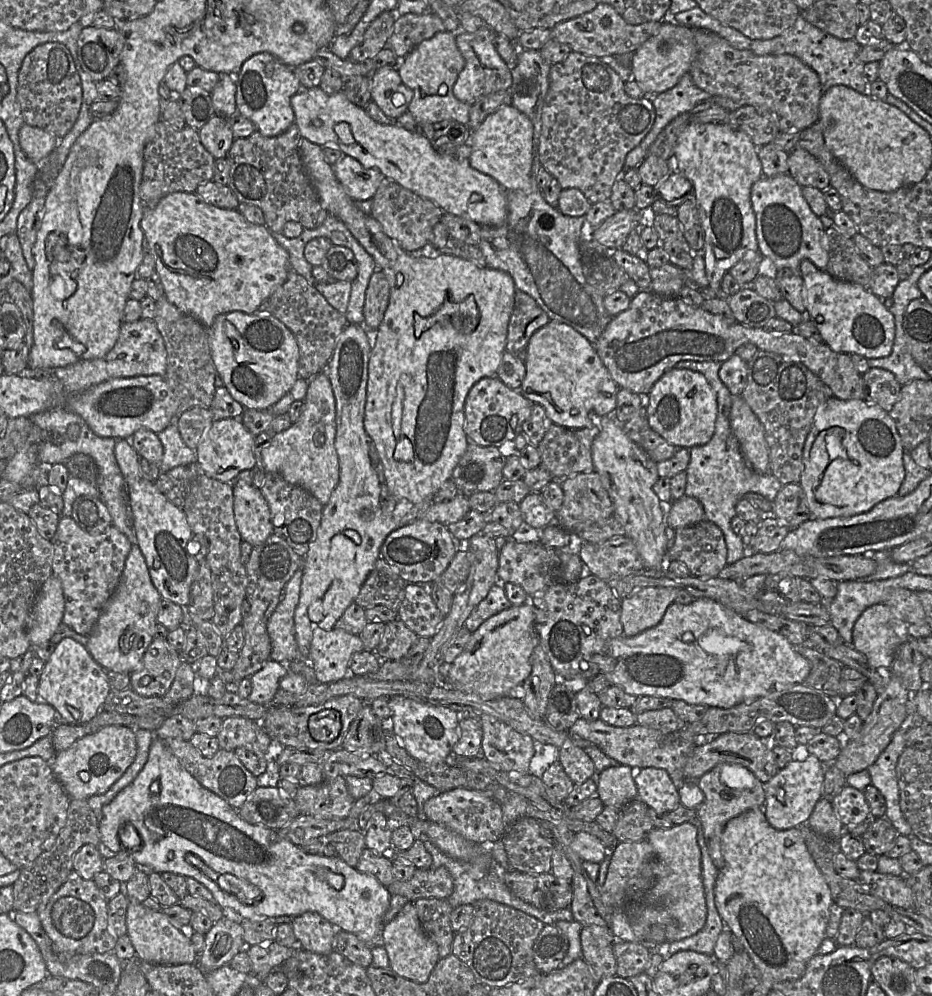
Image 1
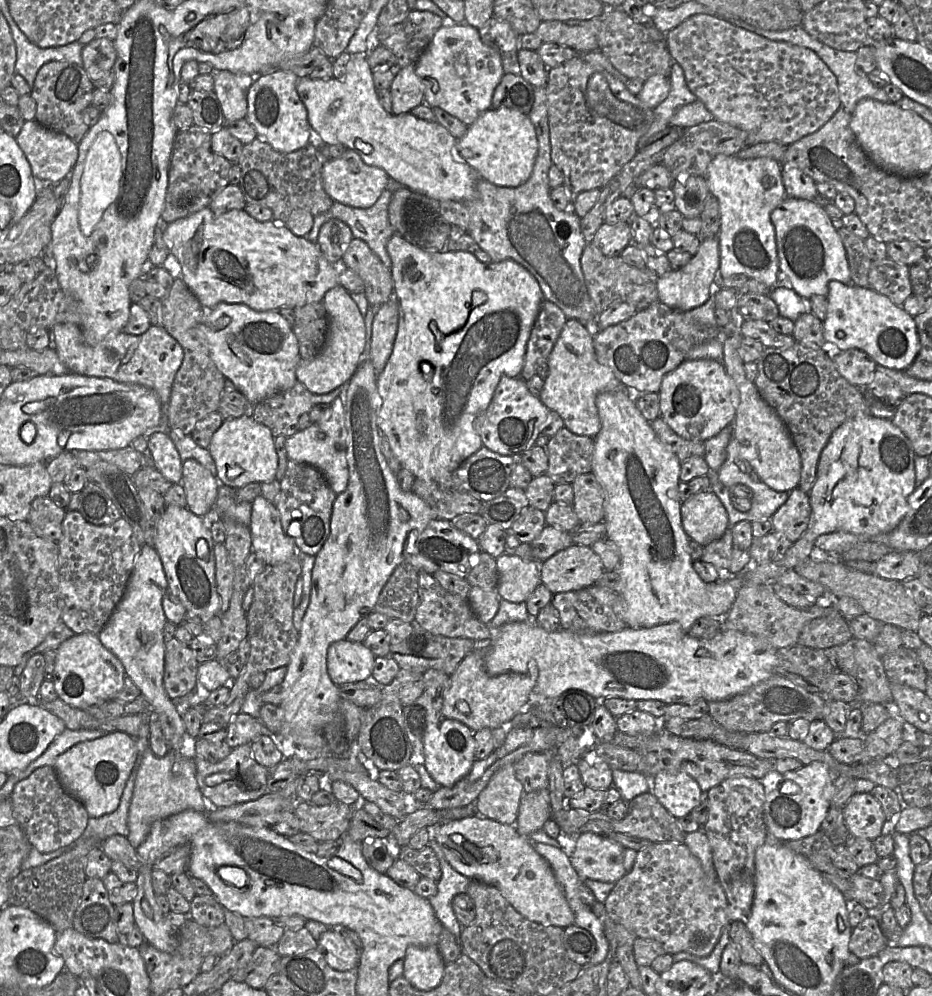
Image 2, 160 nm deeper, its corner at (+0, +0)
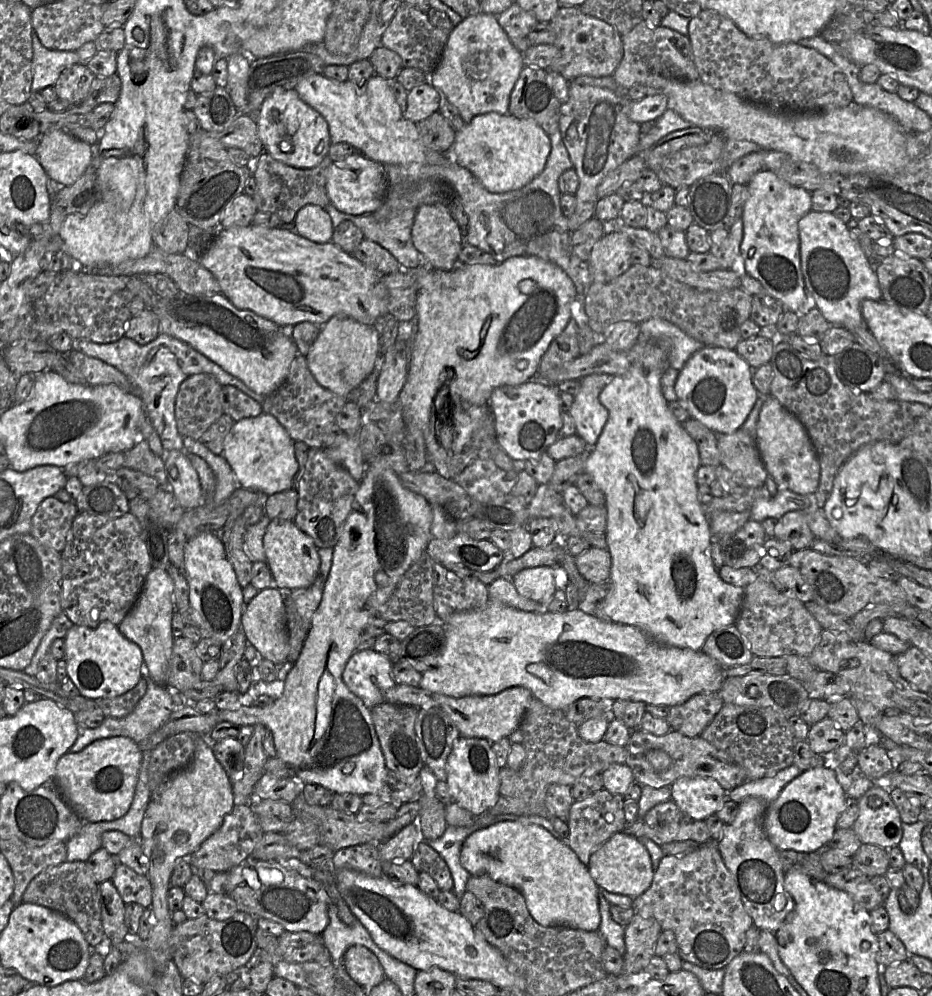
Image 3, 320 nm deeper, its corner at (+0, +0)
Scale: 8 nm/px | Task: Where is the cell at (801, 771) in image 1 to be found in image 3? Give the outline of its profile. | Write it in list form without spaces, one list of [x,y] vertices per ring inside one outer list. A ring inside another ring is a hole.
[[[829,767],[802,771],[789,782],[778,797],[768,804],[765,830],[778,850],[814,852],[827,845],[836,830],[836,823],[845,808],[846,793]]]

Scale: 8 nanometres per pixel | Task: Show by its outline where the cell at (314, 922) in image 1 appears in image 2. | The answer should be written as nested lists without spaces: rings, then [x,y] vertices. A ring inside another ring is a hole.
[[[329,928],[317,942],[318,950],[333,969],[348,971],[358,968],[360,950],[338,929]]]

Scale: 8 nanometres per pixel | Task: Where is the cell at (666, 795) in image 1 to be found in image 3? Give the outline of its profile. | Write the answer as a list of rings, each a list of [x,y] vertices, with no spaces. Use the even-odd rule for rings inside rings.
[[[681,777],[670,788],[671,801],[698,821],[705,821],[728,801],[727,791],[711,777]]]

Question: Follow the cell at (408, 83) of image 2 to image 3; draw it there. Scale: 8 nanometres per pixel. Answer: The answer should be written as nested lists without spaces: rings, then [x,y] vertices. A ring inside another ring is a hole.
[[[429,82],[414,87],[408,92],[403,117],[417,124],[434,112],[438,112],[441,93]]]

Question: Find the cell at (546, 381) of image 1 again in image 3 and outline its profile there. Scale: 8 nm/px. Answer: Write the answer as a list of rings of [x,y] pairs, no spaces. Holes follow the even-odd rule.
[[[590,374],[580,379],[580,389],[574,396],[574,401],[568,411],[575,422],[576,434],[593,448],[597,443],[608,420],[608,410],[600,403],[599,395],[609,383],[609,374]]]

